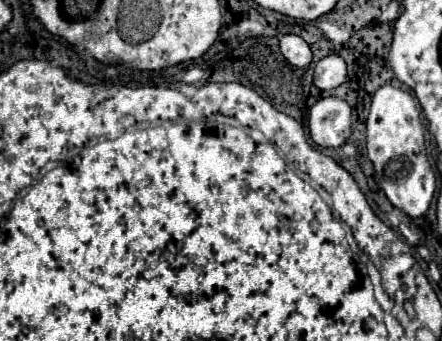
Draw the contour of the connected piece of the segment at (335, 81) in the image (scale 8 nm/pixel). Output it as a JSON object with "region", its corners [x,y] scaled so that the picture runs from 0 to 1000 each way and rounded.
{"region":[[[760,158],[729,170],[710,199],[710,252],[724,264],[751,264],[769,252],[778,235],[783,235],[783,182]]]}

